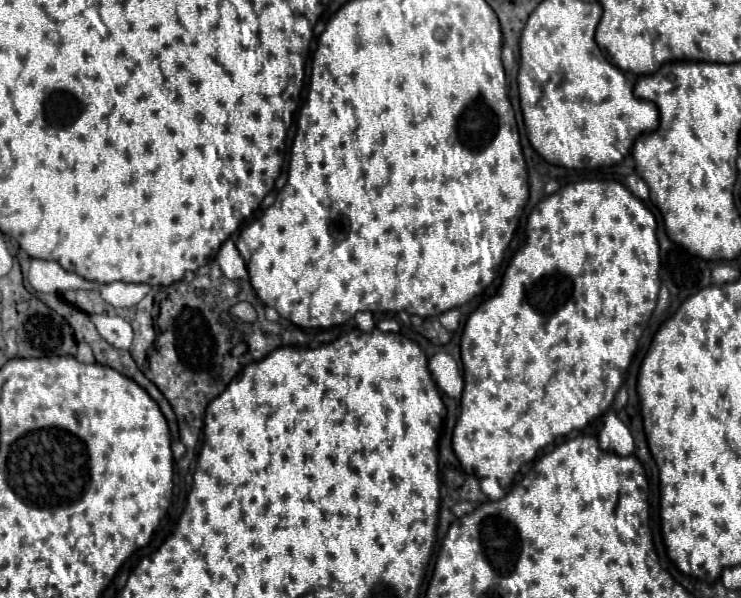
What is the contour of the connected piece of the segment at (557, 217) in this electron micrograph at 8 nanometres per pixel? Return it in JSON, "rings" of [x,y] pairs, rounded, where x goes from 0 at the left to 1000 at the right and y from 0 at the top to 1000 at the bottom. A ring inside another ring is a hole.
{"rings":[[[781,303],[781,306],[765,306],[757,311],[746,326],[727,336],[727,343],[719,349],[719,356],[711,366],[709,390],[711,390],[711,403],[687,436],[679,470],[676,470],[676,483],[633,527],[625,547],[625,560],[622,560],[626,651],[622,661],[622,694],[611,721],[611,754],[628,791],[641,794],[646,801],[671,798],[679,818],[690,814],[700,781],[719,771],[730,747],[735,747],[738,741],[746,741],[749,731],[760,731],[776,717],[789,717],[795,704],[811,697],[811,691],[816,691],[825,681],[830,657],[835,654],[841,640],[841,624],[849,614],[852,597],[860,584],[860,570],[868,560],[868,550],[873,547],[881,527],[889,480],[892,480],[884,363],[868,343],[865,333],[860,333],[833,303],[814,303],[814,306]]]}

